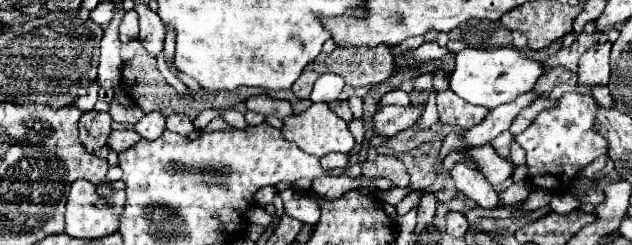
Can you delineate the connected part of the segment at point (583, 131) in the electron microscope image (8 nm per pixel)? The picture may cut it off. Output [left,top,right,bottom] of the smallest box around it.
[513,92,607,192]

